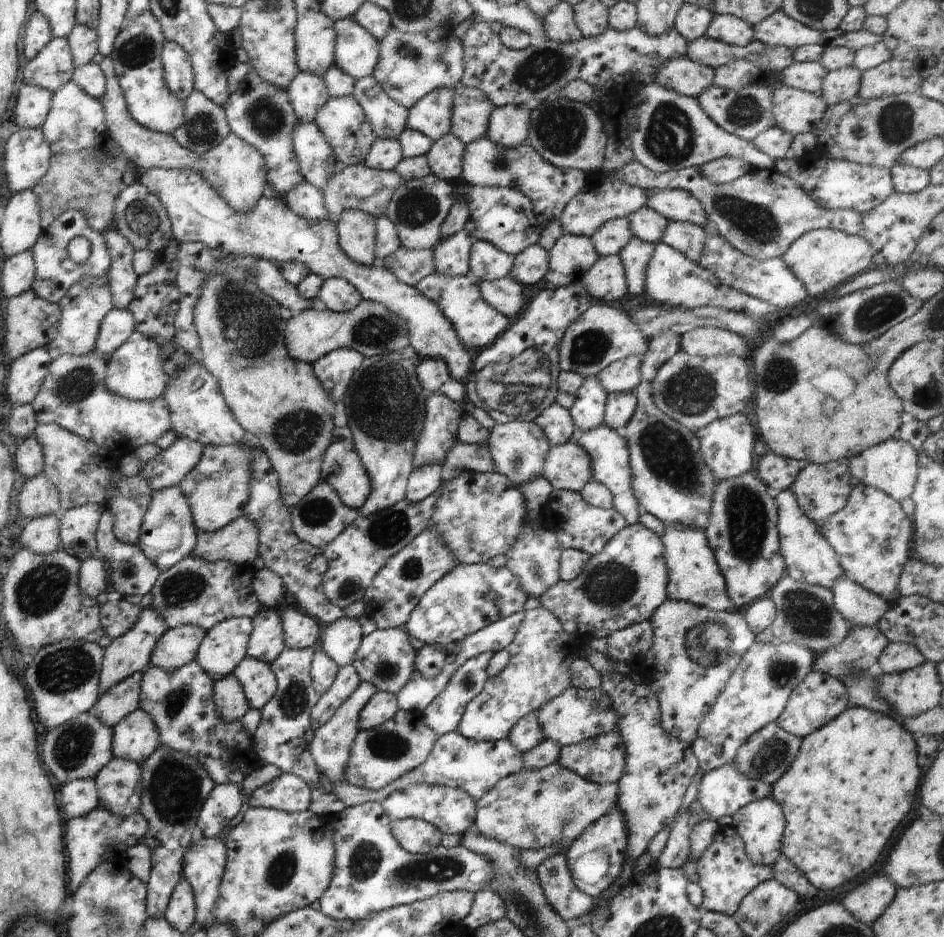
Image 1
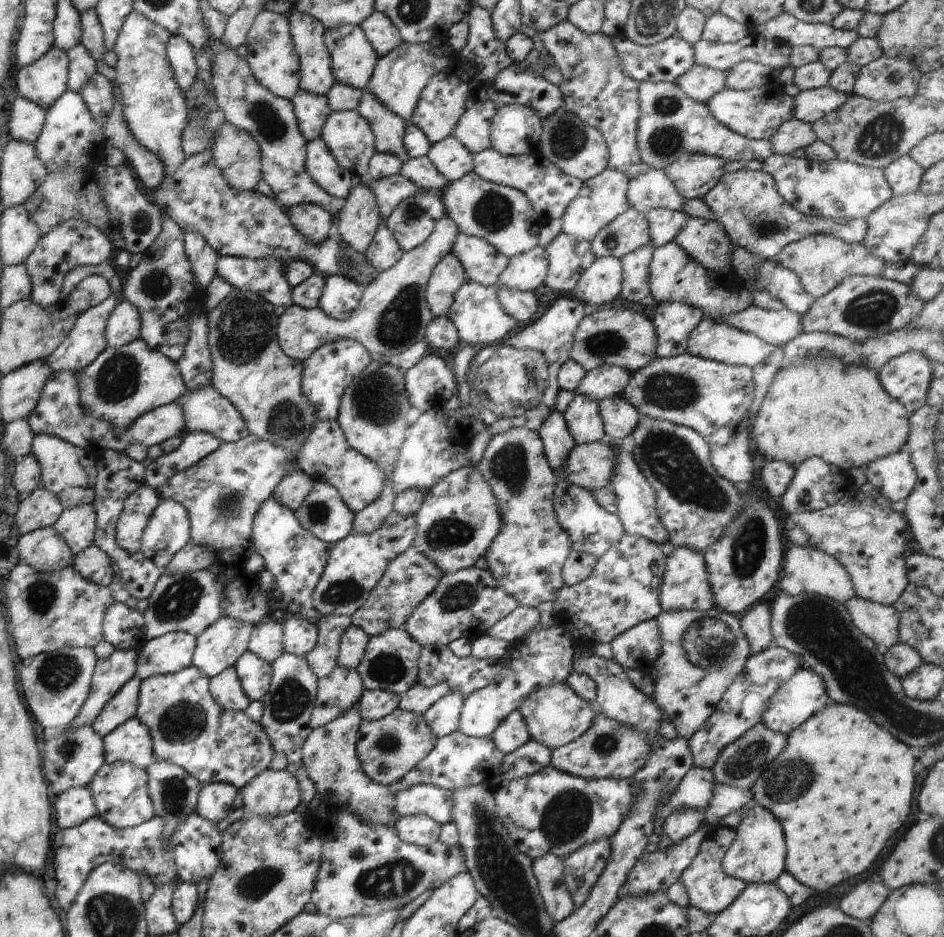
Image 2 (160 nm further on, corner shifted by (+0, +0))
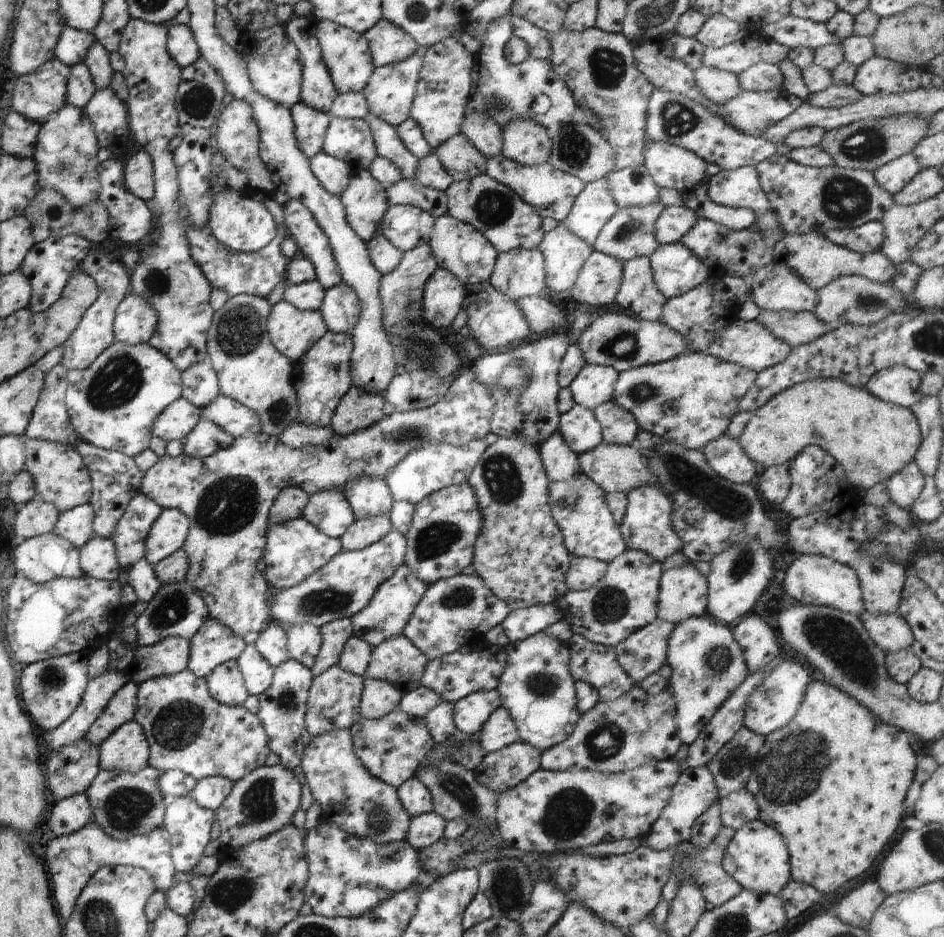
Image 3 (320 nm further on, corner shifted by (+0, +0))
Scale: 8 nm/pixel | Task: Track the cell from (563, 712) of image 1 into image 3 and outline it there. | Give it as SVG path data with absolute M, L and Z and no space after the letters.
M545 631L505 646L506 666L497 691L501 706L511 714L519 740L548 750L572 734L581 714L577 709L576 679L569 671L569 645Z

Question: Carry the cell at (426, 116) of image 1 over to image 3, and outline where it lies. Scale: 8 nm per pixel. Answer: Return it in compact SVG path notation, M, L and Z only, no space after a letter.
M454 37L445 38L427 47L409 117L419 124L432 150L461 132L467 112L465 108L468 91L473 83L471 70L474 61L474 57Z

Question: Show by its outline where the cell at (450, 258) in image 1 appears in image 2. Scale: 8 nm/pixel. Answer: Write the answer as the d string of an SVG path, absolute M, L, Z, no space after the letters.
M450 252L433 268L427 282L427 303L434 317L447 317L457 290L467 281L461 262Z

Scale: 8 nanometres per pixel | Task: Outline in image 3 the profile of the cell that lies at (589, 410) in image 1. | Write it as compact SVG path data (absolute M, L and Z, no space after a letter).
M579 404L561 413L557 432L577 455L595 449L603 441L601 424L594 411Z

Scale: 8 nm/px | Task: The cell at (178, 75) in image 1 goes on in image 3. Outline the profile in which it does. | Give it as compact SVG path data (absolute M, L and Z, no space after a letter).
M177 24L167 30L166 48L181 68L192 64L201 54L192 29L187 24Z

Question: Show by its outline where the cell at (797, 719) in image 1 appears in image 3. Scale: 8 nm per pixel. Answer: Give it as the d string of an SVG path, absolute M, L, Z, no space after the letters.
M780 661L768 671L762 682L749 694L744 709L743 726L761 735L769 735L772 731L786 726L799 710L804 691L812 681L811 674L796 662Z

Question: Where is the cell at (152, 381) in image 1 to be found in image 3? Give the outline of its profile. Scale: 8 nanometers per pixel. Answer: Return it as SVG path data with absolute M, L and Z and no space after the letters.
M118 341L108 346L87 369L70 369L67 383L65 405L77 436L98 448L118 451L130 458L148 448L154 421L167 406L182 397L183 389L181 372L162 351L148 343L127 345Z

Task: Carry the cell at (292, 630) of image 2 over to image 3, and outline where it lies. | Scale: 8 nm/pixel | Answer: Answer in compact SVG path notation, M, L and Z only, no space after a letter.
M304 623L292 625L285 633L287 634L289 658L311 670L321 649L322 633L320 629Z

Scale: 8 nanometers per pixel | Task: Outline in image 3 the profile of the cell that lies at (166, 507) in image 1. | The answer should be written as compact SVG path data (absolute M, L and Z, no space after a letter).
M163 509L154 521L146 543L145 559L150 565L183 548L189 533L189 518L176 509Z

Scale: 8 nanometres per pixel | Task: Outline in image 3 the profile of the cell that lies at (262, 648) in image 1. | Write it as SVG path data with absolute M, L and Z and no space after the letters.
M271 620L269 625L260 632L254 646L273 667L289 659L287 634L274 620Z

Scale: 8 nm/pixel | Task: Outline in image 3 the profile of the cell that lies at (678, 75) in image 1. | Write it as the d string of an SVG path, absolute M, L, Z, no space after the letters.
M712 67L695 70L695 81L703 96L717 105L723 105L742 92L737 75Z

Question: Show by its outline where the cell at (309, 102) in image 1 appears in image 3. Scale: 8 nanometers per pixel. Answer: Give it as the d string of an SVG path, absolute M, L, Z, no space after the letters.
M302 101L290 108L290 112L297 146L310 160L323 151L324 137L331 115L318 112Z

